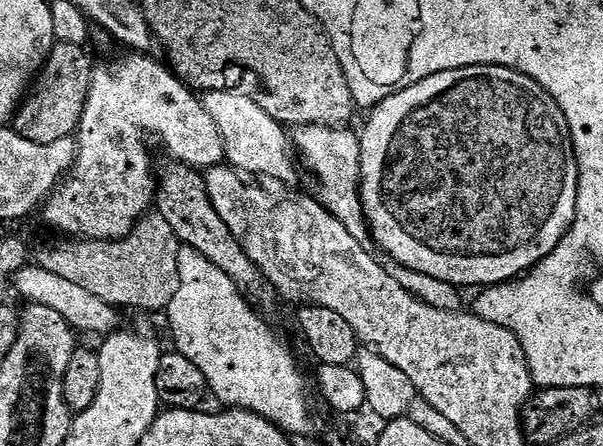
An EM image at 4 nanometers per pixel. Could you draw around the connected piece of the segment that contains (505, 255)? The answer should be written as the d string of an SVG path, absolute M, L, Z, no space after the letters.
M470 66L460 70L450 70L449 72L437 72L437 76L429 76L409 88L405 88L399 94L389 96L380 106L374 107L370 111L371 119L367 122L367 127L361 130L359 147L361 148L361 174L359 176L359 195L363 198L363 215L367 218L367 224L371 232L374 245L379 245L385 253L391 257L390 261L397 266L404 266L413 272L419 272L425 276L431 276L433 280L439 280L445 284L453 284L460 288L466 286L498 286L500 282L509 282L518 279L528 273L532 266L538 264L542 258L549 256L557 248L557 244L567 235L567 229L573 224L575 219L575 208L577 206L577 188L579 187L579 169L574 157L569 156L569 135L563 120L563 113L555 107L555 101L542 90L536 82L529 76L519 74L515 70L510 70L504 66Z

